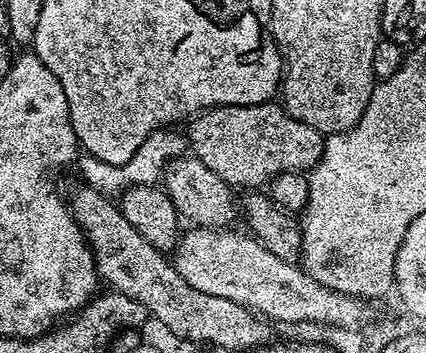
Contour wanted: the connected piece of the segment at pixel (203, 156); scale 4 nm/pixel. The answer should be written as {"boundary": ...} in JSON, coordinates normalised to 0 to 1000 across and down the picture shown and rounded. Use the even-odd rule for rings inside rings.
{"boundary":[[[646,286],[603,297],[498,303],[446,340],[444,428],[545,535],[608,535],[669,484],[728,487],[749,465],[761,382],[697,343]]]}

